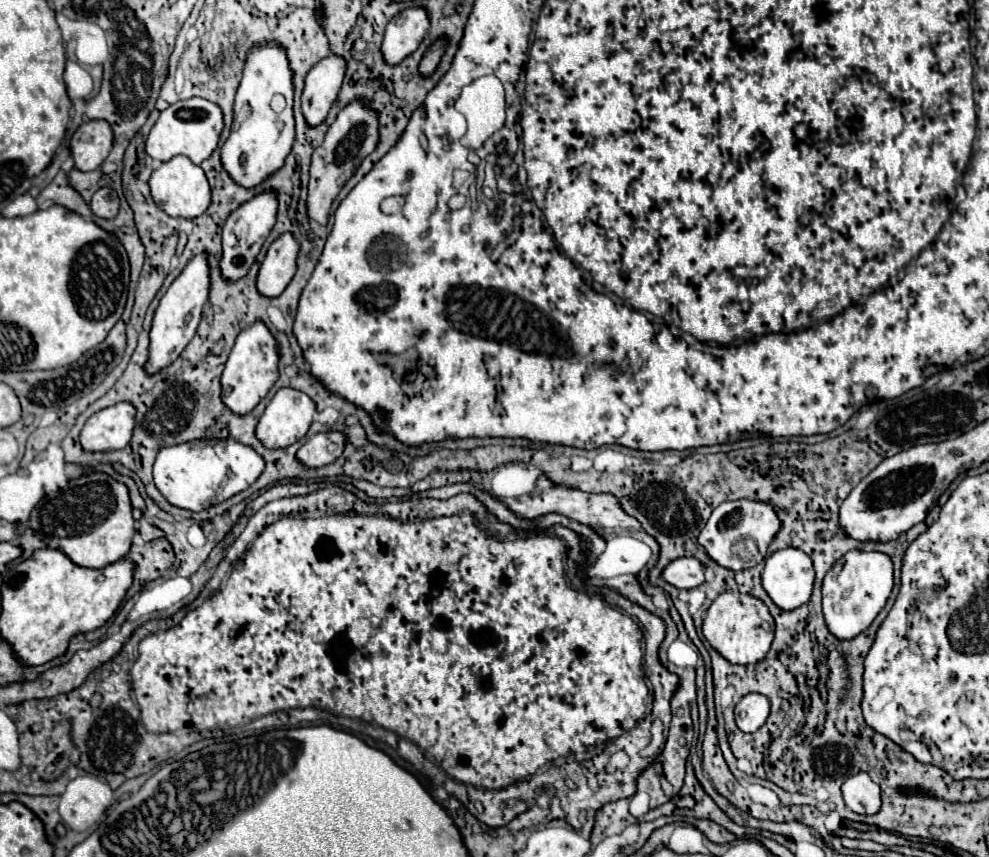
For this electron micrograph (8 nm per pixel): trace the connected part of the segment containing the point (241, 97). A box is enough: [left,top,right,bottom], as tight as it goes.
[222,42,294,188]

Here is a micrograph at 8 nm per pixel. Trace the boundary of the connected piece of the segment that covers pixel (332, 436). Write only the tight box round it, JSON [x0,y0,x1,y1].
[298,430,346,468]

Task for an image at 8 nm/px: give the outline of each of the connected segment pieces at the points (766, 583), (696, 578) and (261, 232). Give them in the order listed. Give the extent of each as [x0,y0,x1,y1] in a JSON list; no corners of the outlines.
[[762,548,814,610],[662,558,706,590],[220,190,278,278]]

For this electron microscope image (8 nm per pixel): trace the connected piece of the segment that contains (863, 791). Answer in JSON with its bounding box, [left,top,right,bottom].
[842,772,882,814]

